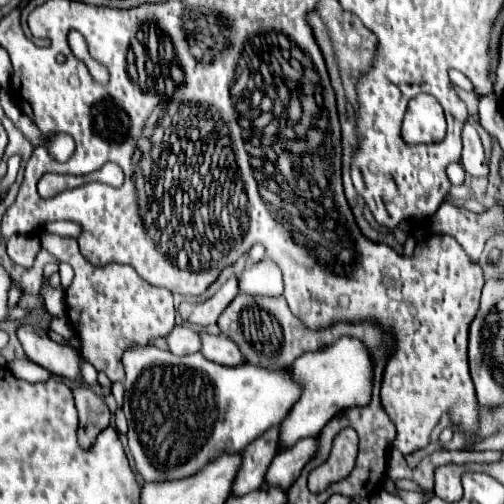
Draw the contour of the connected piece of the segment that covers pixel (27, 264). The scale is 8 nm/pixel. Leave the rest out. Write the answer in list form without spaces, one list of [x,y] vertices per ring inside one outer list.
[[[25,234],[11,236],[6,244],[7,254],[12,258],[12,262],[24,268],[32,268],[38,248],[40,248],[40,238]]]

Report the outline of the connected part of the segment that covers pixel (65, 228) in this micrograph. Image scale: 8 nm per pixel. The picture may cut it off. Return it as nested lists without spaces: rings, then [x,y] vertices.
[[[57,221],[46,224],[44,232],[48,234],[58,234],[60,236],[69,236],[77,239],[82,231],[80,225],[70,221]]]

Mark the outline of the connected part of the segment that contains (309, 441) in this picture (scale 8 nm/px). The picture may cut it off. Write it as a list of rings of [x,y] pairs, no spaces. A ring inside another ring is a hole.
[[[304,438],[290,446],[288,450],[282,450],[270,464],[266,472],[266,482],[274,486],[288,488],[292,482],[300,476],[302,468],[318,454],[318,438]]]

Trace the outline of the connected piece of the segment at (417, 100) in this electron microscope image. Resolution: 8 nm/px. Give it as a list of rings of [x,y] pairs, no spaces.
[[[428,94],[413,98],[408,104],[401,133],[408,146],[440,142],[446,136],[446,120],[436,98]]]

